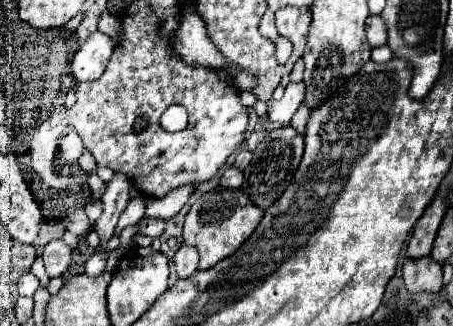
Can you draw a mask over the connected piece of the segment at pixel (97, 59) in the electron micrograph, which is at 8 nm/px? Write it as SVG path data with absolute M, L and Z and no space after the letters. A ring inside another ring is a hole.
M94 32L80 46L80 50L74 56L74 62L72 62L74 78L78 82L98 80L106 70L106 64L110 60L110 54L112 54L114 46L116 46L116 42L110 36L106 36L102 32Z

